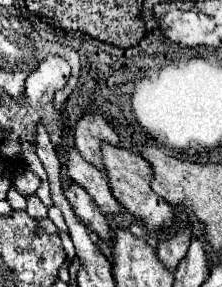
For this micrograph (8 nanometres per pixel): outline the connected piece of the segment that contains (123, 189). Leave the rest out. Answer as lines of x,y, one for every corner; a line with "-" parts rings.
102,144
102,162
106,168
106,178
110,184
110,190
114,194
114,198
134,216
138,216
140,220
144,220
148,232
156,232
160,228
166,228
172,224
172,206
158,194
152,192
150,188
150,164
146,164
146,160
142,160
142,156
134,150
126,150
120,146
112,146
112,144

